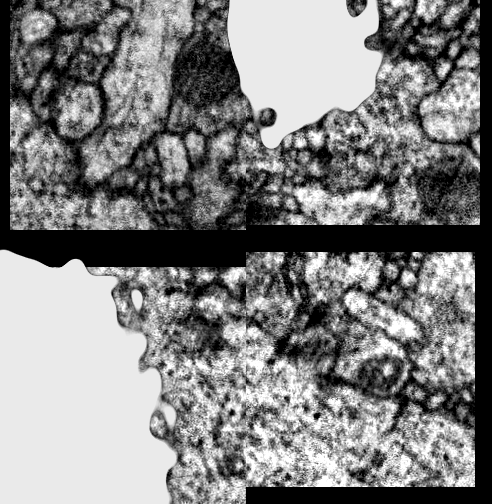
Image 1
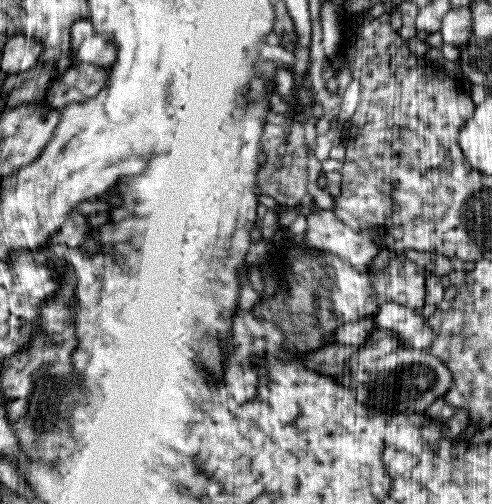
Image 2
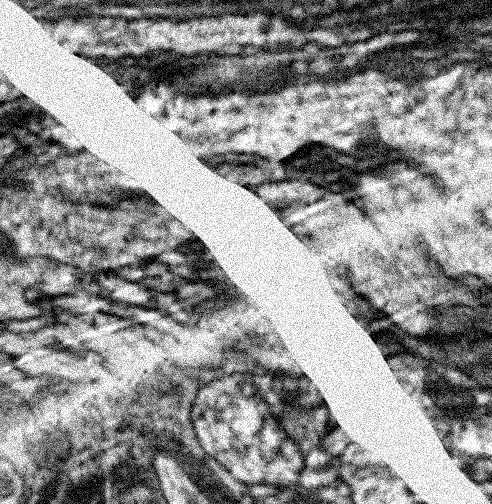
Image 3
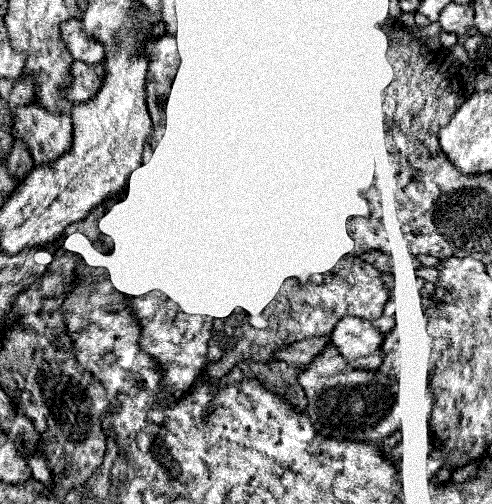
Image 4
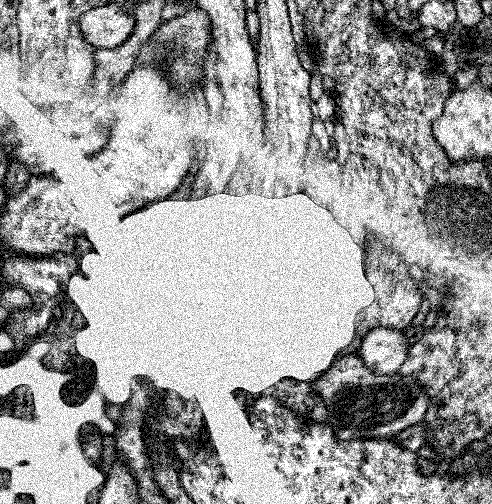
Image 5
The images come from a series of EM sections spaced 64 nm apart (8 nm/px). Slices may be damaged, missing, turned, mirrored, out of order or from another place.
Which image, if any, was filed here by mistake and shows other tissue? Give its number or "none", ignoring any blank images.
3

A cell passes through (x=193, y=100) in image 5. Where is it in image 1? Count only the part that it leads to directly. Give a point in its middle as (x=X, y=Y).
(x=196, y=142)

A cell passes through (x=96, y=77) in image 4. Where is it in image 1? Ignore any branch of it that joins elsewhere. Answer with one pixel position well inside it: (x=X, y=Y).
(x=83, y=67)

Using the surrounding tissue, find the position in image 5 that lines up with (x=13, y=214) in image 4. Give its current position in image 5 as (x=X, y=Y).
(x=25, y=215)

